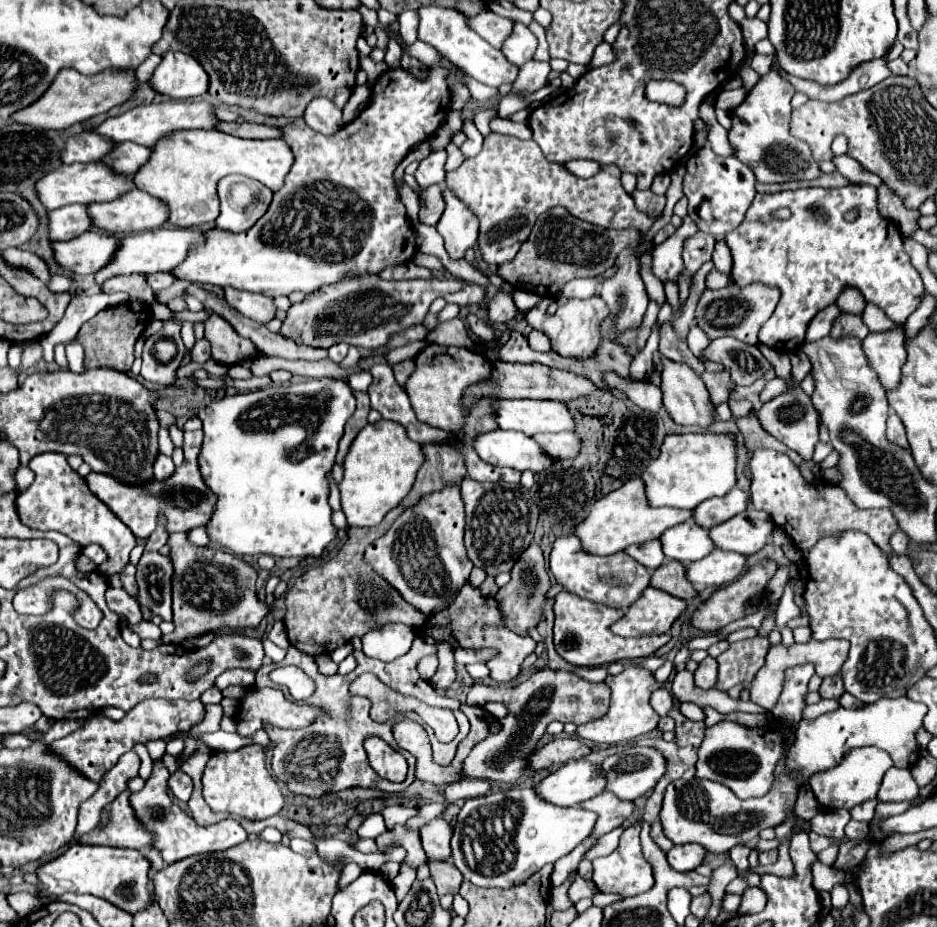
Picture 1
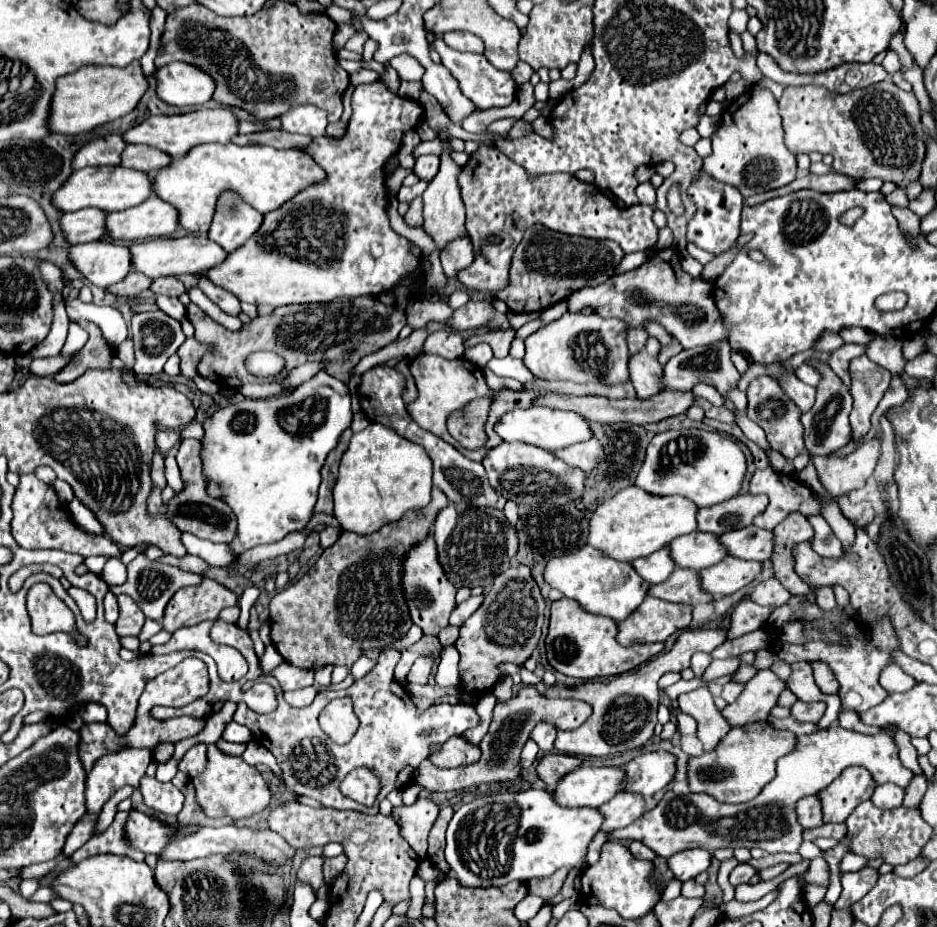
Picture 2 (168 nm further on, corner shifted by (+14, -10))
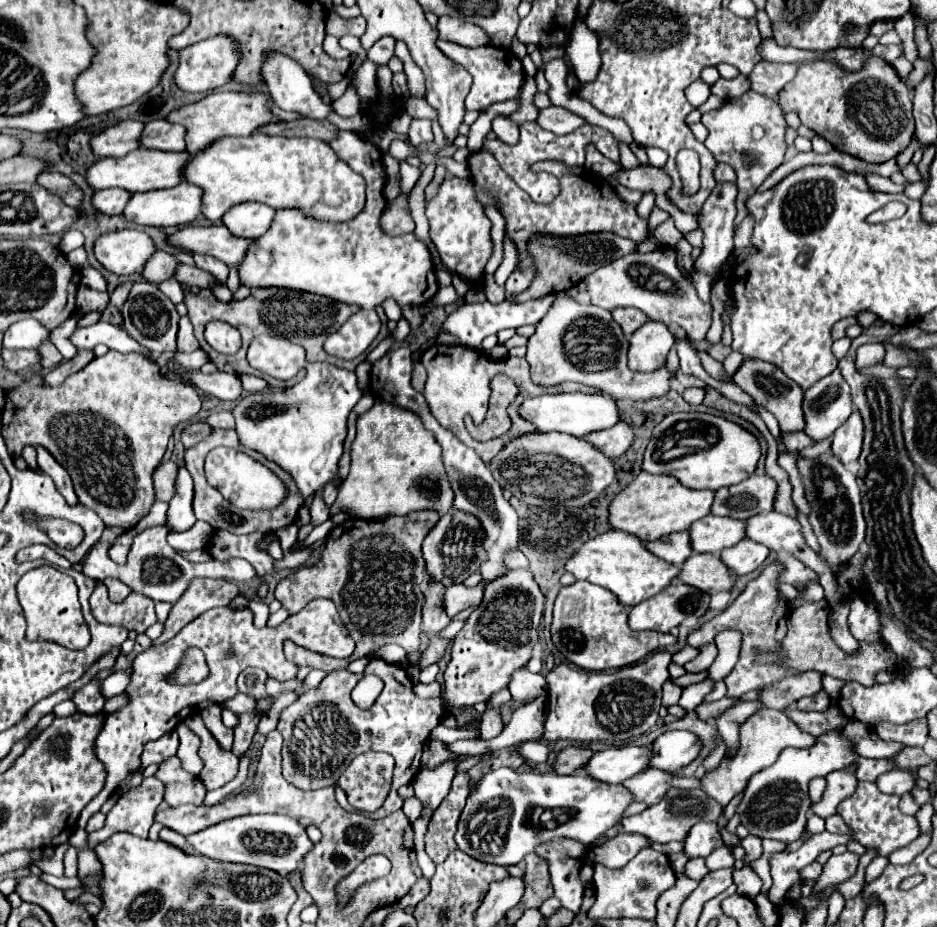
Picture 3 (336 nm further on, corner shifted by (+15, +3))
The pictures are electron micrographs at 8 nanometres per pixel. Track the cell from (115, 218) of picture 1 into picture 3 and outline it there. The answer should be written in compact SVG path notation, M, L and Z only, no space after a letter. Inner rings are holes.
M178 184L178 188L168 190L152 190L152 192L138 192L132 196L132 202L128 202L128 208L124 210L124 216L140 226L156 226L156 228L174 228L184 226L196 220L202 210L202 188L196 188L194 184Z

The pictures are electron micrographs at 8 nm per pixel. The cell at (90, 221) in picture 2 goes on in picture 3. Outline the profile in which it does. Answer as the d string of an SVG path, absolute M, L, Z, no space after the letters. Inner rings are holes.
M110 188L110 190L98 190L92 198L94 206L108 214L108 216L114 216L114 214L122 214L128 200L132 198L132 192L128 190L122 190L122 188Z

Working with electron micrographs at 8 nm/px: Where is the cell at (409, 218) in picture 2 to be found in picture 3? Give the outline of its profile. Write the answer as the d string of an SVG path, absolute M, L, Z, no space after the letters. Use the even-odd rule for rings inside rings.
M402 196L388 202L386 210L380 216L380 228L388 236L402 236L402 234L410 234L414 230L414 220L412 220L408 208L404 208Z

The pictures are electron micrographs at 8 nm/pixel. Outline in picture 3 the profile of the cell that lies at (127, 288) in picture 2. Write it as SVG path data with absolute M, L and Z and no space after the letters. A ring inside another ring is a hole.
M158 250L156 256L152 256L152 260L144 266L142 276L144 276L144 280L148 280L148 282L160 284L160 282L172 278L174 272L176 272L176 268L178 268L178 260L176 260L174 256L170 256L170 254Z

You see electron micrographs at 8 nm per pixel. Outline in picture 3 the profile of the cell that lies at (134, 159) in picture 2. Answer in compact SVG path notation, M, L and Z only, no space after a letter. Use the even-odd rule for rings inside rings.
M152 120L146 124L142 134L142 146L156 150L172 150L180 152L186 148L184 142L186 128L180 124L172 124L168 120Z

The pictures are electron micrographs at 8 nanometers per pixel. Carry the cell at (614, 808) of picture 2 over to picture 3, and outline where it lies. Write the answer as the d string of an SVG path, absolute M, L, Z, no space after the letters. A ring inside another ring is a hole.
M648 768L648 772L640 772L640 776L634 776L632 780L626 780L624 786L634 792L638 802L646 802L656 804L664 798L664 794L670 790L672 786L672 778L676 774L658 770L658 768Z

